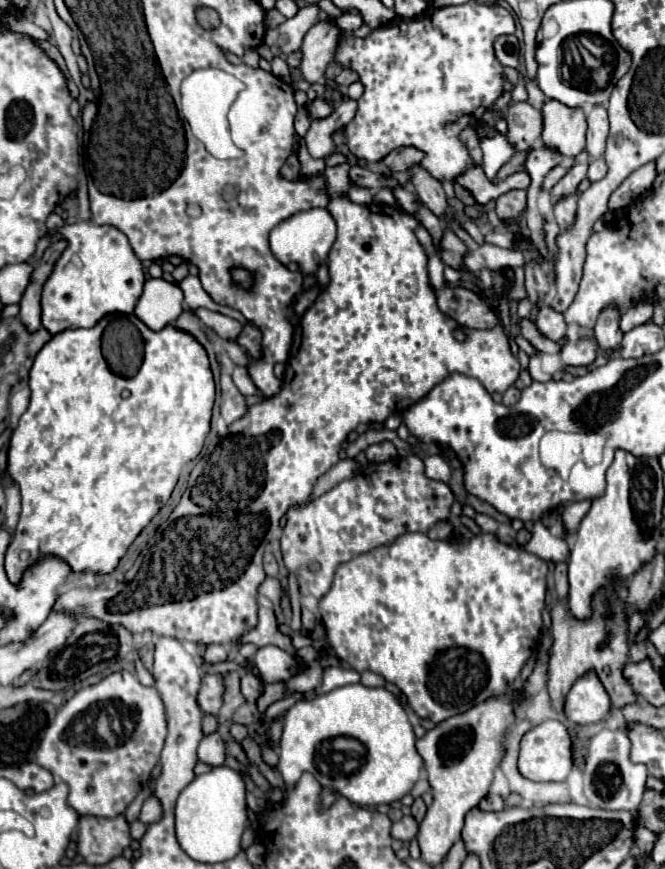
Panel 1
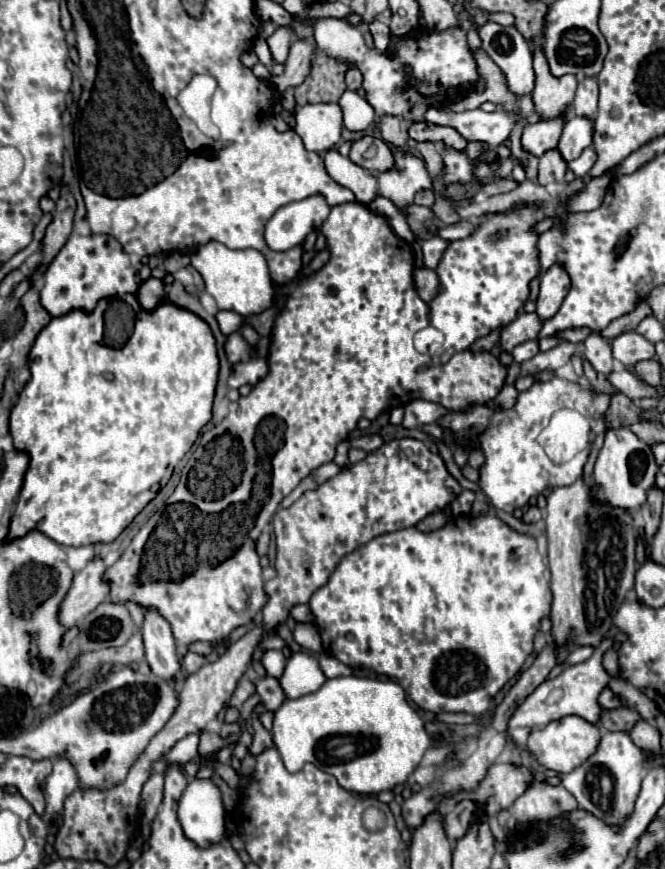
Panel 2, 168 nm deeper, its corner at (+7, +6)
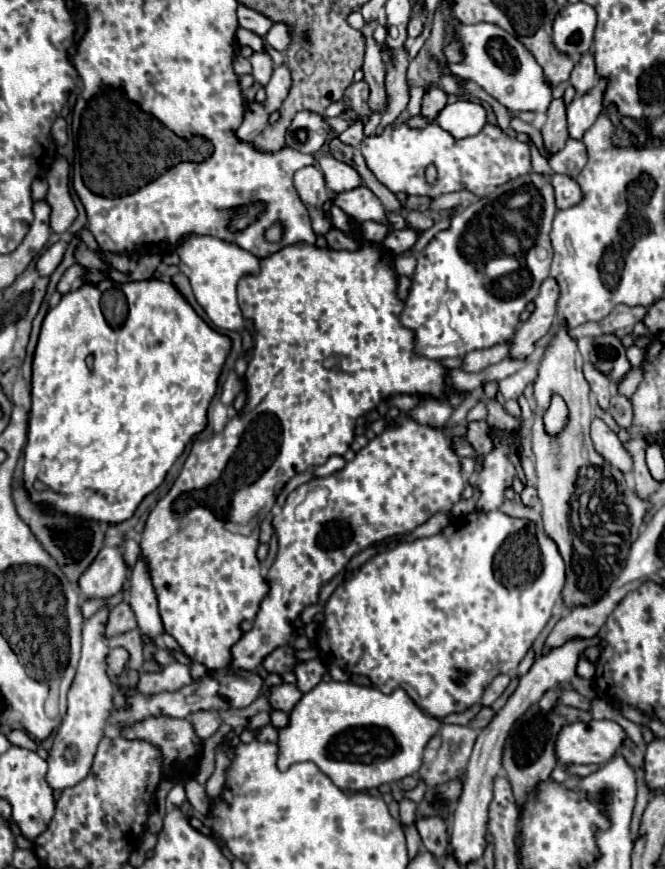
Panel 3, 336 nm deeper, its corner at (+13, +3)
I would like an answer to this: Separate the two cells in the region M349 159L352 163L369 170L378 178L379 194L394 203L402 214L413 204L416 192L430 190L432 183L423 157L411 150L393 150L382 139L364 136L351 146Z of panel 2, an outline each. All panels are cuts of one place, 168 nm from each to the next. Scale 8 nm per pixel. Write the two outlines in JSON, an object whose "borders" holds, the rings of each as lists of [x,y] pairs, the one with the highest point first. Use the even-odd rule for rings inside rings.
{"borders":[[[[364,136],[351,146],[349,159],[352,163],[369,170],[383,173],[394,169],[393,148],[383,143],[382,139]]],[[[393,150],[394,169],[373,172],[378,178],[379,194],[394,203],[402,214],[413,204],[416,192],[430,190],[432,183],[423,157],[411,150]]]]}

